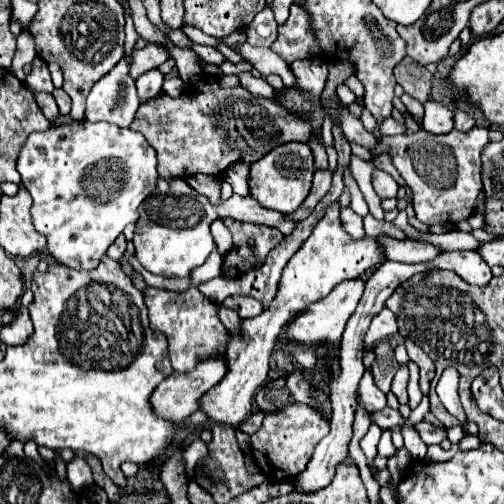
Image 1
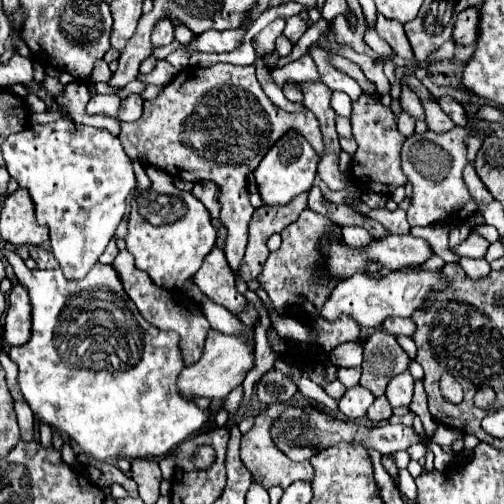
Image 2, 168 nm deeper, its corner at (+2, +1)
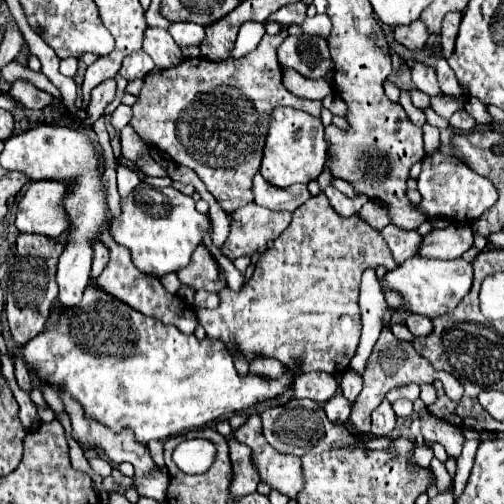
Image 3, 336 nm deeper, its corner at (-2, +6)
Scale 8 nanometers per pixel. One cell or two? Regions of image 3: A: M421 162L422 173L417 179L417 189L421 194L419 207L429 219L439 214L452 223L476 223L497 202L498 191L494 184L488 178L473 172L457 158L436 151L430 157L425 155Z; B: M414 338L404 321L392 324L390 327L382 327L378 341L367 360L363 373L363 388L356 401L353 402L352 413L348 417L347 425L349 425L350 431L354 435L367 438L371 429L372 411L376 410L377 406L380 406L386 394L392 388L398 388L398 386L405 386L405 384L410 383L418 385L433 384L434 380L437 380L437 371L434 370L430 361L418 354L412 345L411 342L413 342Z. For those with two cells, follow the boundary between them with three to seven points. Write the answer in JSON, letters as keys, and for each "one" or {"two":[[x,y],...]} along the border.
{"A":"one","B":{"two":[[390,327],[389,329],[397,337],[410,343]]}}

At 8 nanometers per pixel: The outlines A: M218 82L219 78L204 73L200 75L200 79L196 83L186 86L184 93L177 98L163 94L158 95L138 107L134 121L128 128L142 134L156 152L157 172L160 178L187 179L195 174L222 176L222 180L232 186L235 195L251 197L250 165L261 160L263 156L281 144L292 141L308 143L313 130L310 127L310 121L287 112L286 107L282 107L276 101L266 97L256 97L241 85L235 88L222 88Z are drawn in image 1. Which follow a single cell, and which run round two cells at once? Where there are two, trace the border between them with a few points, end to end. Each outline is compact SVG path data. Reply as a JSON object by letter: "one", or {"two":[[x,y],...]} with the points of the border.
{"A":{"two":[[249,165],[244,162],[236,162],[229,166],[222,176]]}}

